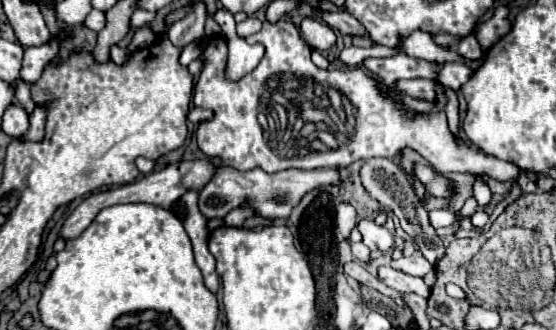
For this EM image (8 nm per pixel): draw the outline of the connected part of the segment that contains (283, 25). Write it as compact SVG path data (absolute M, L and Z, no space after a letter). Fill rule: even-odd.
M278 20L276 24L270 24L270 22L264 22L262 24L262 30L258 32L258 34L252 34L252 36L248 36L246 38L246 42L248 44L254 44L254 42L258 42L258 44L262 44L264 48L266 48L266 52L264 52L264 58L262 58L262 62L252 70L252 72L248 72L246 76L242 76L240 80L236 80L236 82L232 82L232 80L227 80L225 78L225 68L227 64L228 58L228 46L225 43L224 38L220 38L220 36L214 36L214 38L208 38L206 40L206 46L202 48L202 54L200 54L200 60L202 60L202 72L200 72L200 76L198 76L198 80L196 80L196 86L194 86L194 94L192 94L192 102L194 102L194 106L196 108L204 108L204 110L210 110L212 112L212 118L210 120L204 120L204 122L200 122L198 124L198 130L196 130L196 142L198 142L198 148L208 156L208 158L220 158L220 162L224 164L224 166L230 166L230 168L236 168L236 170L240 170L240 172L248 172L248 170L254 170L254 168L262 168L264 172L268 172L268 174L274 174L274 172L282 172L282 170L290 170L290 168L298 168L298 170L314 170L314 168L332 168L332 166L348 166L348 164L352 164L354 160L368 160L368 158L372 158L372 156L384 156L384 158L392 158L398 150L402 150L402 148L414 148L414 150L418 150L434 168L438 168L440 172L468 172L468 174L478 174L478 176L488 176L488 178L494 178L494 180L512 180L514 176L518 176L522 170L518 168L518 166L514 166L514 164L510 164L510 162L504 162L504 160L498 160L498 158L494 158L494 156L484 156L484 154L480 154L480 152L476 152L474 148L468 148L468 146L464 146L464 144L456 144L454 142L454 138L452 138L452 134L450 134L450 130L448 130L448 124L446 124L446 114L444 112L438 112L438 114L420 114L420 116L416 116L416 118L412 118L412 116L408 116L408 114L402 114L398 108L396 108L396 102L392 102L392 98L386 98L384 94L382 94L382 90L386 90L382 84L378 84L376 80L372 80L370 76L366 76L360 68L356 68L356 70L320 70L318 66L314 66L314 62L310 60L310 48L300 40L300 34L298 34L298 28L292 24L292 22L288 22L288 20ZM286 76L288 78L292 78L292 76L296 76L296 78L312 78L316 84L326 84L326 86L330 86L330 88L336 88L336 90L340 90L342 94L344 94L344 98L350 102L350 116L346 118L346 122L340 122L340 126L332 120L332 122L316 122L316 120L310 120L310 118L302 118L300 116L300 108L294 108L294 100L288 100L288 102L284 102L284 94L286 92L290 92L290 94L294 94L294 86L288 86L284 80L286 80Z

